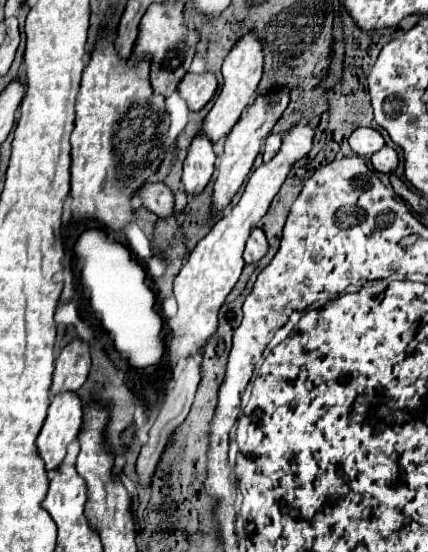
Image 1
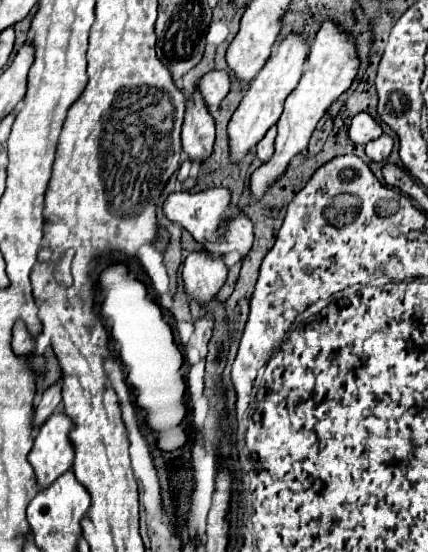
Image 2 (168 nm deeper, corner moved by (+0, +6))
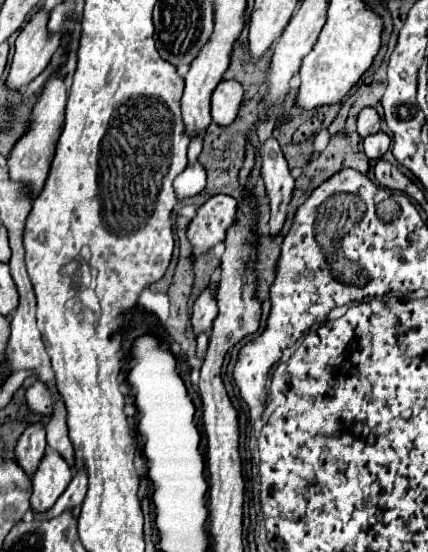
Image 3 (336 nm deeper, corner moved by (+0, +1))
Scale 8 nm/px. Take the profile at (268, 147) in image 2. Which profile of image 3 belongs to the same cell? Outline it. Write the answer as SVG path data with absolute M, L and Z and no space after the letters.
M274 137L262 143L262 179L266 183L268 201L272 207L270 215L270 233L278 233L286 219L286 207L294 191L294 179L290 177L288 163L282 155L282 149Z

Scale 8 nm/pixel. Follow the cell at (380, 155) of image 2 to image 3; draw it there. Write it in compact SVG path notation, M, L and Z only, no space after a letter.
M382 131L364 139L364 151L370 159L382 159L382 155L388 151L388 147L390 147L390 137Z

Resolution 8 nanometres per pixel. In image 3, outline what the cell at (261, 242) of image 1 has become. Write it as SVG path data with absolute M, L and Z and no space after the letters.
M212 195L202 207L198 207L196 215L192 217L192 221L186 227L186 237L192 243L192 247L198 253L206 253L214 245L224 243L228 229L236 223L236 211L238 211L238 201L234 197L230 197L230 195Z

